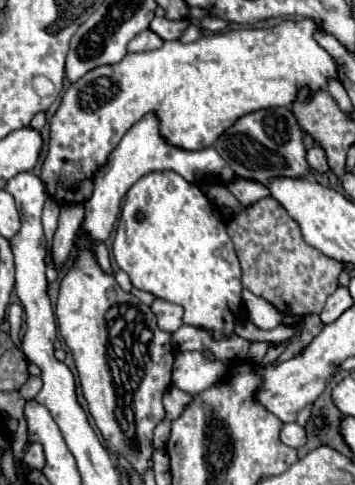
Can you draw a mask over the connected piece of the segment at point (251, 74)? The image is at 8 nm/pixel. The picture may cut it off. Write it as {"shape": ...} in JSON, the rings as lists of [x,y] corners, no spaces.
{"shape":[[[289,19],[273,29],[229,29],[201,37],[193,43],[165,41],[163,47],[155,51],[127,53],[125,59],[115,65],[95,67],[63,93],[59,109],[49,119],[49,149],[39,175],[49,197],[59,205],[89,201],[93,193],[93,175],[105,165],[123,135],[147,113],[157,115],[159,133],[169,145],[185,151],[199,151],[211,147],[241,115],[267,107],[289,107],[295,101],[297,89],[303,85],[311,91],[327,87],[327,79],[337,77],[337,69],[329,53],[313,39],[317,27],[313,19]]]}

